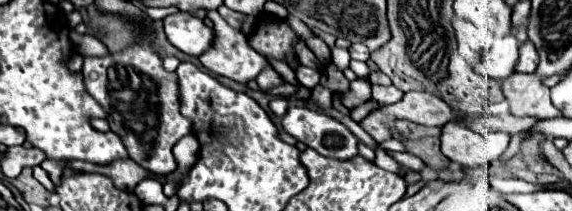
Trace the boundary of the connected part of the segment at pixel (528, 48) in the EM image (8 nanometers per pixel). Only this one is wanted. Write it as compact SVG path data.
M529 41L519 43L517 71L519 73L533 73L537 69L537 63L539 63L539 55L537 55L537 49L533 47L533 43L529 43Z

